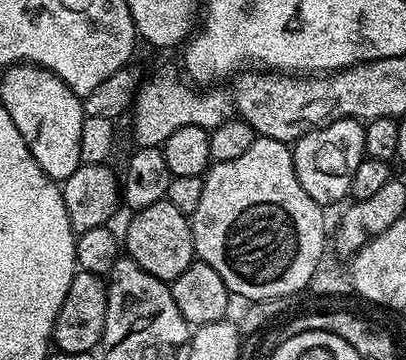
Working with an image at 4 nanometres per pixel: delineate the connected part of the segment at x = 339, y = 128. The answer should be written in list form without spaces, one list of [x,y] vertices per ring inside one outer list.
[[[337,119],[326,127],[317,127],[300,137],[298,142],[293,144],[292,150],[296,177],[300,177],[304,193],[308,193],[312,201],[323,205],[338,203],[349,196],[352,177],[366,155],[364,126],[356,119]]]

